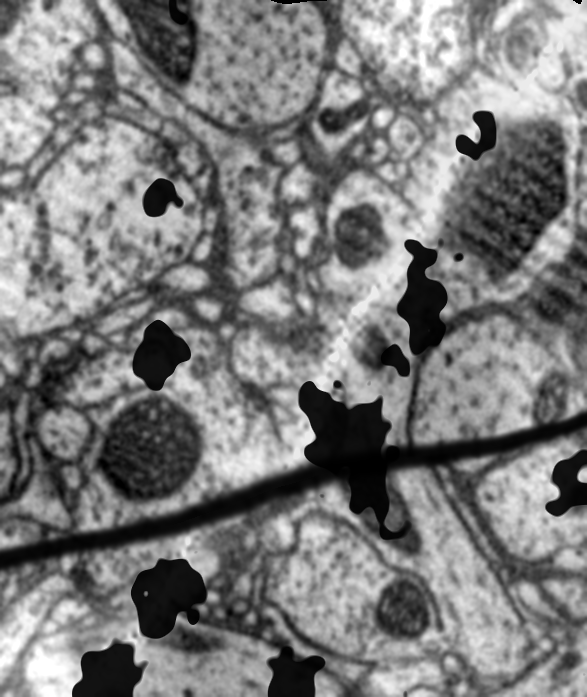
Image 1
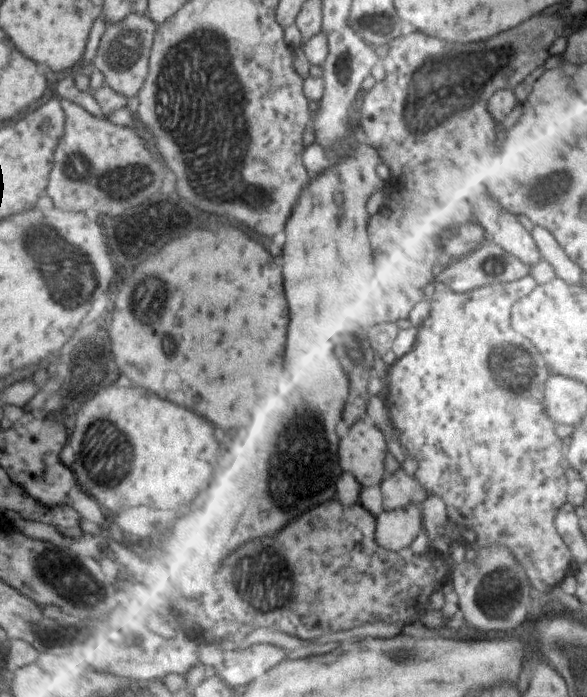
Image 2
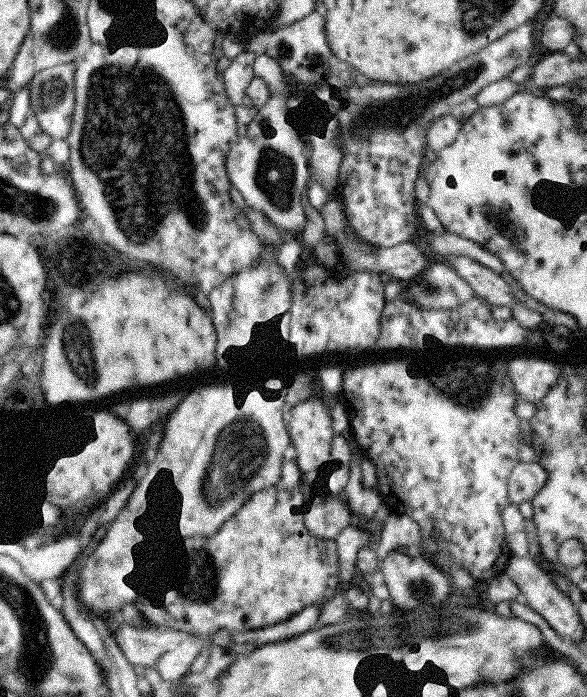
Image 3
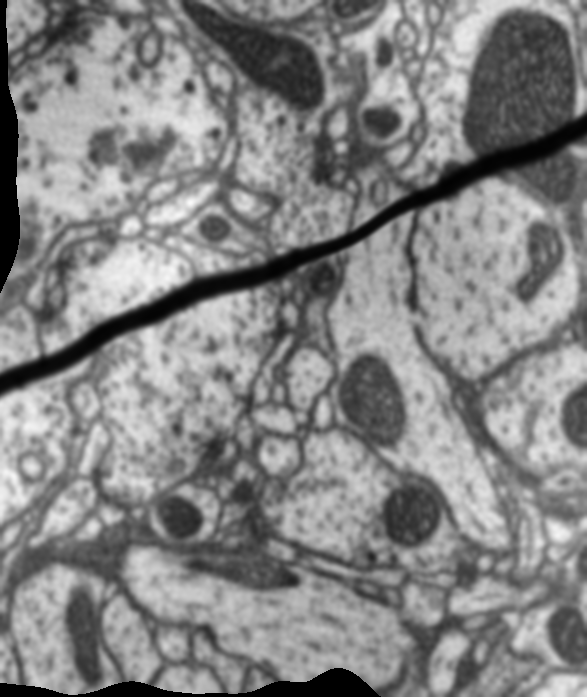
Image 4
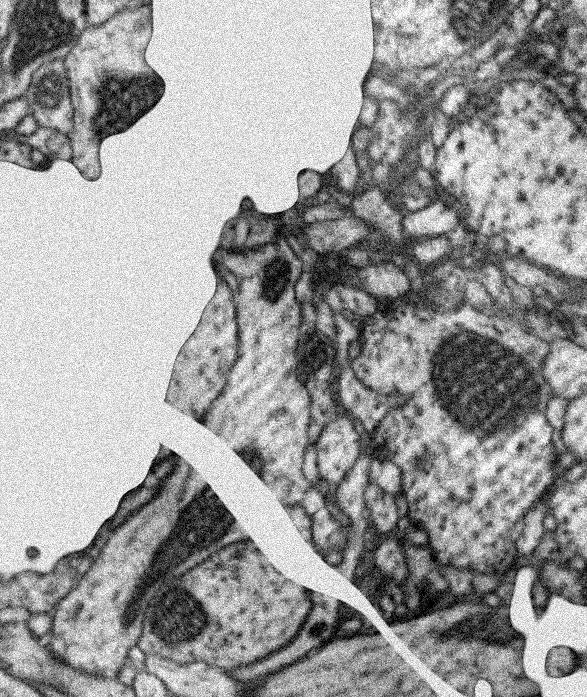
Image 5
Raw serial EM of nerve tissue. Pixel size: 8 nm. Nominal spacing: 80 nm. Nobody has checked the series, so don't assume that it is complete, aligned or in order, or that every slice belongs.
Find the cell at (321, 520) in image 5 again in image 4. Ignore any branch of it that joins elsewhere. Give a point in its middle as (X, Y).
(277, 456)

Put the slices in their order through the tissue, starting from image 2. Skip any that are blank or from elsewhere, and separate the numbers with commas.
2, 4, 3, 1, 5

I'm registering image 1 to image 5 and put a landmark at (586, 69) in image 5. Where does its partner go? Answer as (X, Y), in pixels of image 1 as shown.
(54, 103)

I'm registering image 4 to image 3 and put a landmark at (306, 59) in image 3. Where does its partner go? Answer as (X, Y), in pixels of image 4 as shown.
(358, 7)

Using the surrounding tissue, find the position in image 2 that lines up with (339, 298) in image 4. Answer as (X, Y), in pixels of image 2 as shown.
(338, 372)

